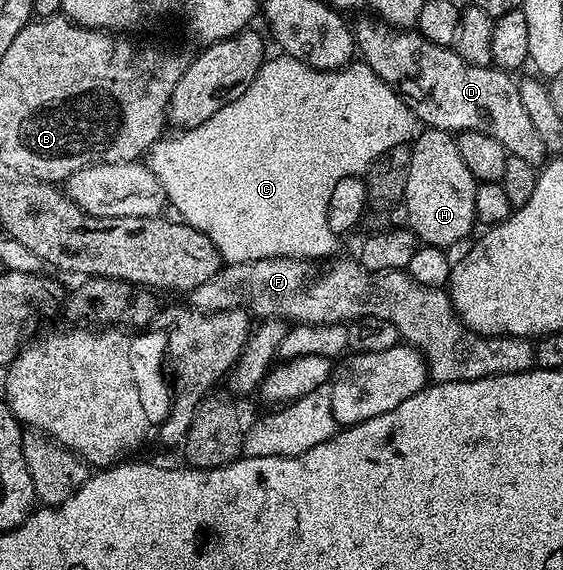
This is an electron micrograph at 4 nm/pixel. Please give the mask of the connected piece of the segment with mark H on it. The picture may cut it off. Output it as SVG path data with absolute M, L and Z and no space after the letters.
M426 128L418 132L411 148L411 167L407 171L407 187L403 198L405 217L409 220L406 221L408 228L412 229L418 242L438 247L457 245L472 231L473 225L478 224L475 215L475 191L479 182L471 175L471 171L467 171L467 163L463 163L463 155L459 155L457 138L452 132Z

